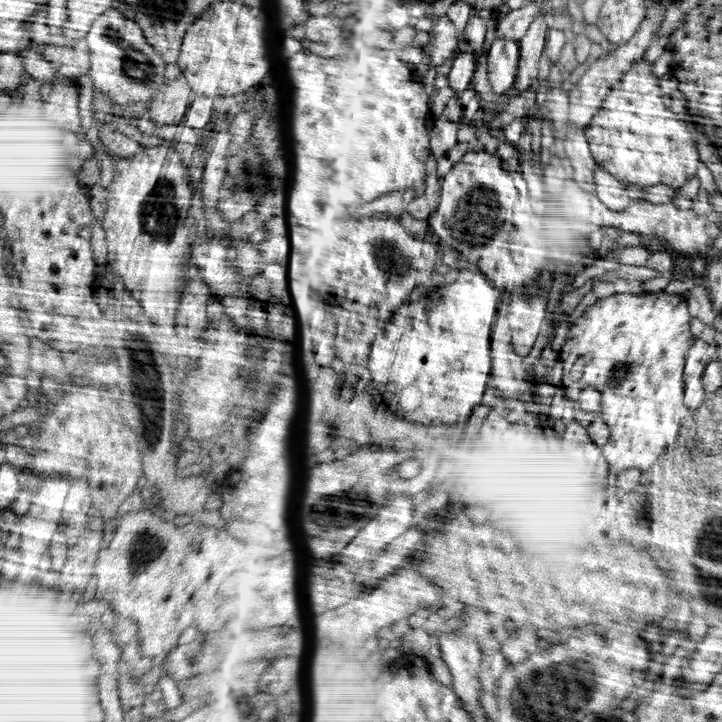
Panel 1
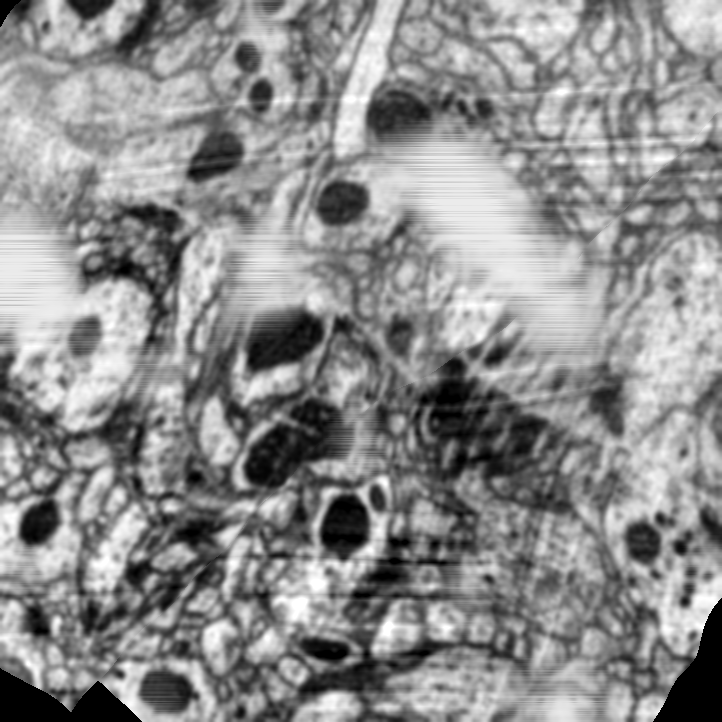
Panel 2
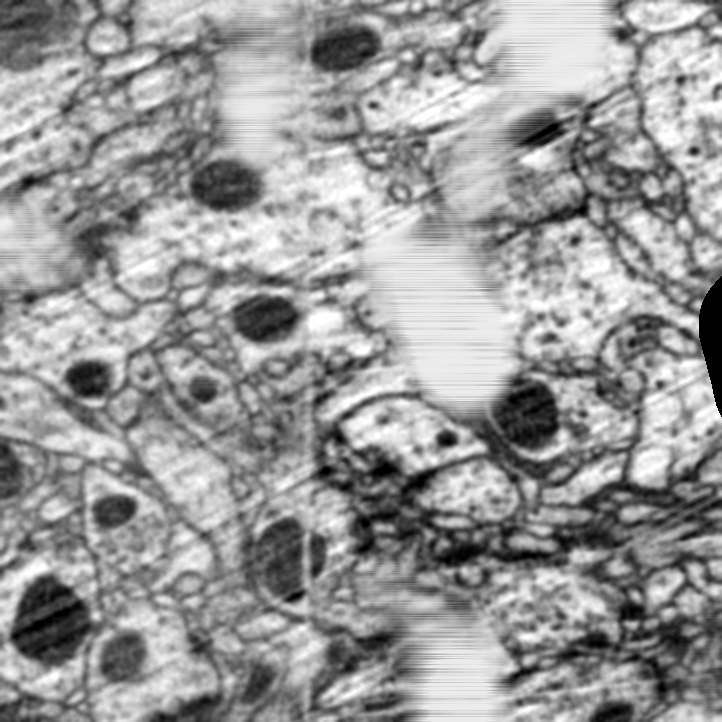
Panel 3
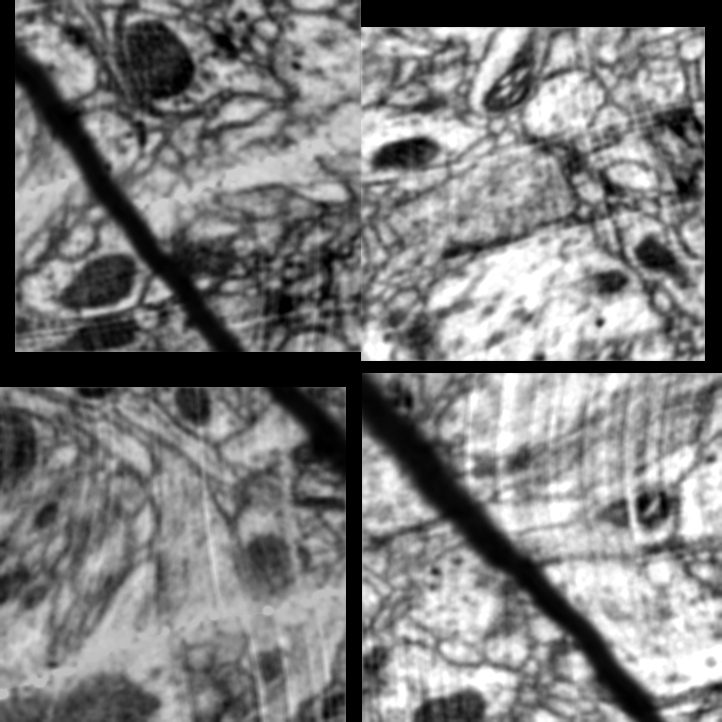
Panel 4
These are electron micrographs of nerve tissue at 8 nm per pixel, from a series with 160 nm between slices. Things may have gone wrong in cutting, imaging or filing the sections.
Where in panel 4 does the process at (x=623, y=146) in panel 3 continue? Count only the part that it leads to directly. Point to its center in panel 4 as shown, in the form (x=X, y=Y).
(x=633, y=176)

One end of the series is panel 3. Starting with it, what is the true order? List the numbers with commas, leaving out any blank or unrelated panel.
3, 4, 1, 2

